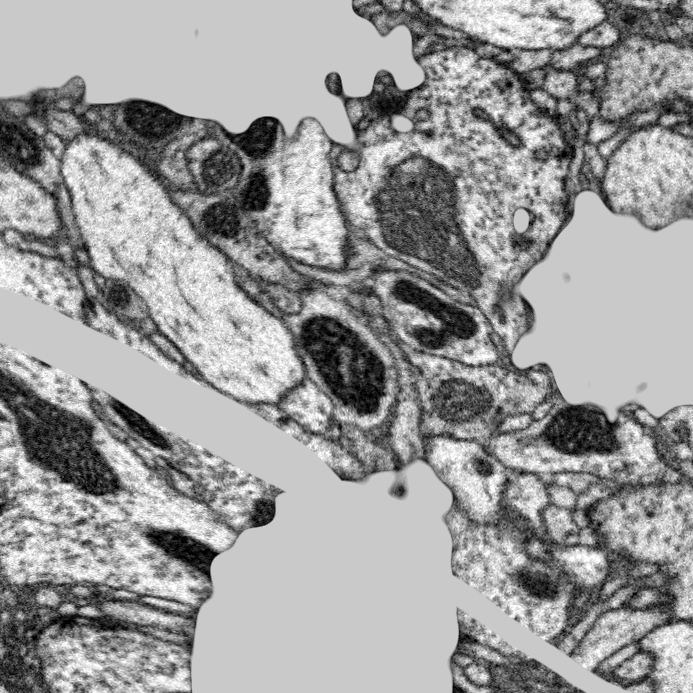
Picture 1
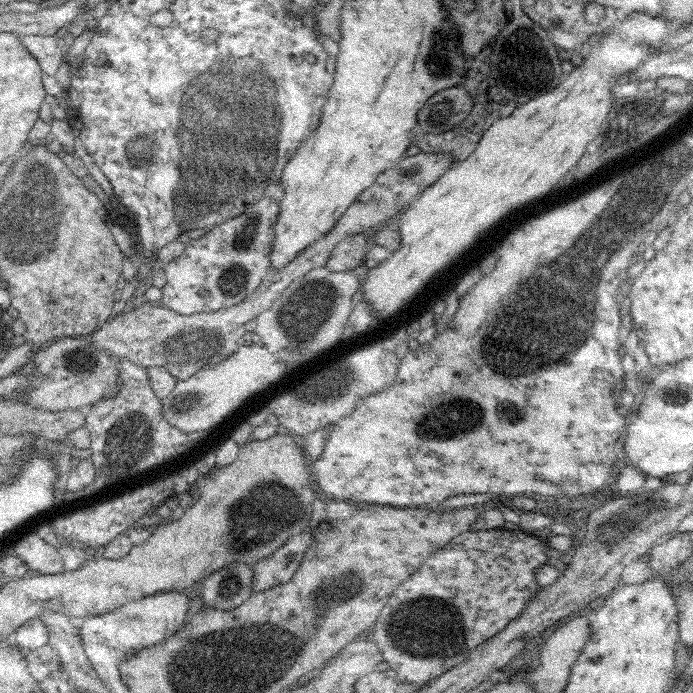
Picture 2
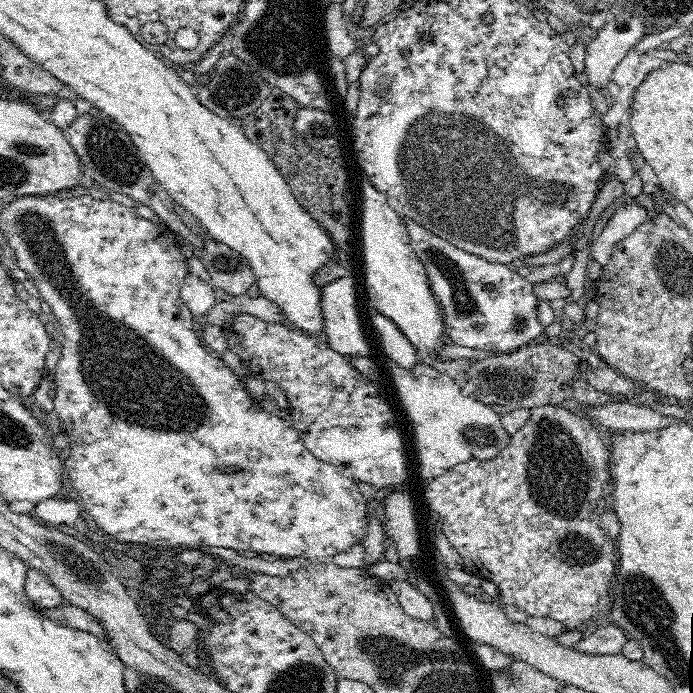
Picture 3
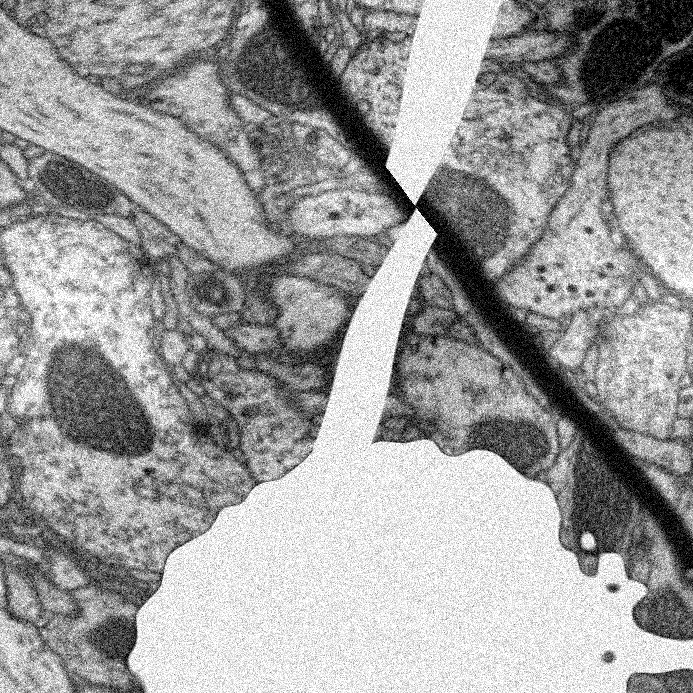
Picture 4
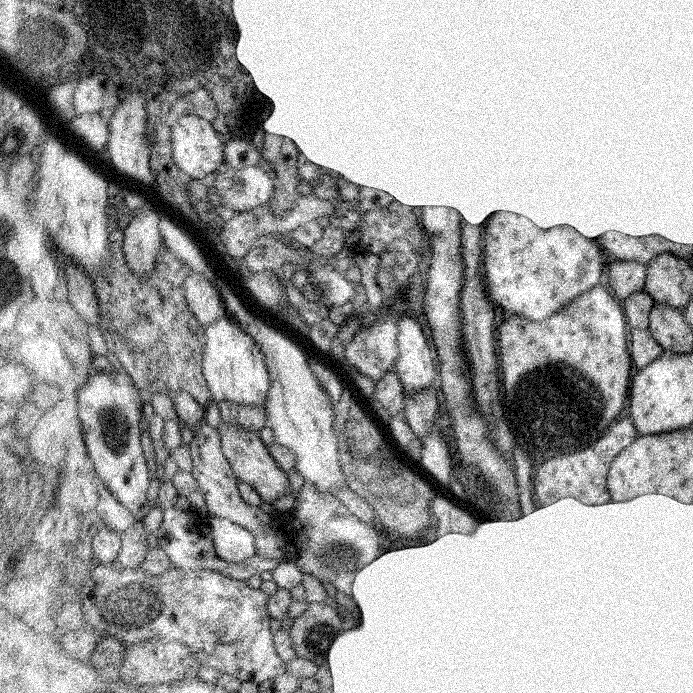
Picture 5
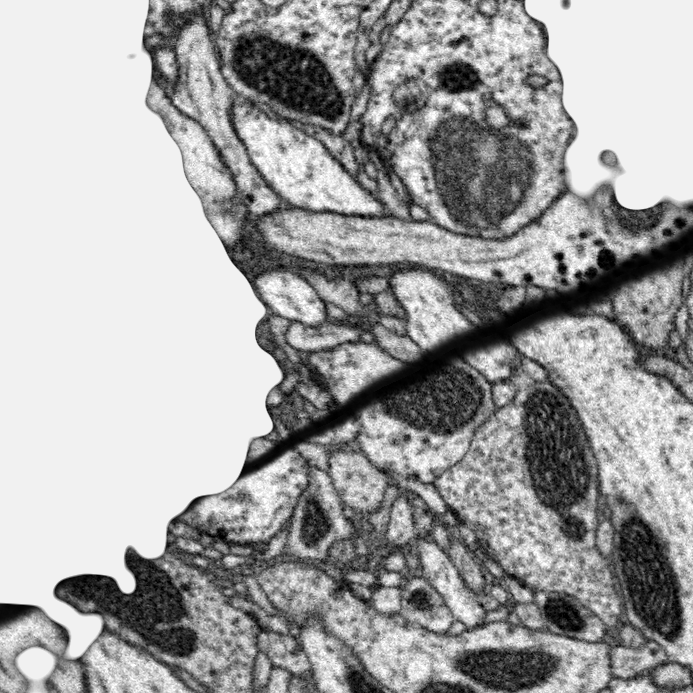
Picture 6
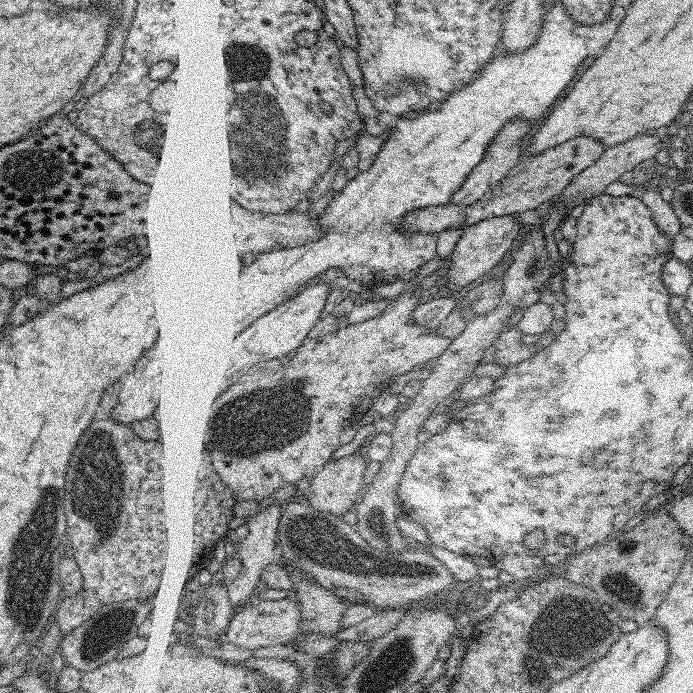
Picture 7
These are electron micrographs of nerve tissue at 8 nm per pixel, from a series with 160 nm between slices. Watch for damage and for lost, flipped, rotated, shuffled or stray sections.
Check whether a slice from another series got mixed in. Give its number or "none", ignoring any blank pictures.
5

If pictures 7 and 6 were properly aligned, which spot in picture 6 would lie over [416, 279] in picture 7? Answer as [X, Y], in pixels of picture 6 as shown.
[326, 301]

